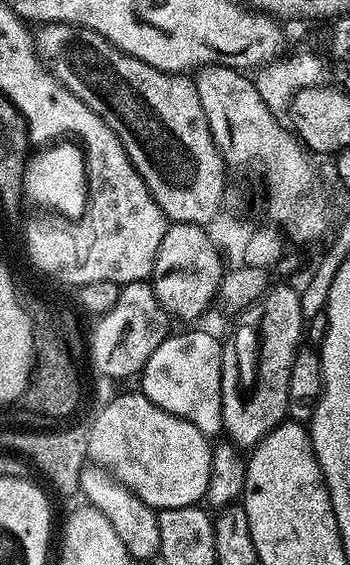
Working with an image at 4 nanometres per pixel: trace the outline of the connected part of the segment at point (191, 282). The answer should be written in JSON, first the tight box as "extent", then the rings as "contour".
{"extent":[150,222,225,319],"contour":[[[172,222],[166,236],[162,236],[150,285],[161,306],[175,319],[196,318],[211,304],[212,298],[214,302],[219,295],[220,281],[225,273],[225,260],[204,226],[196,226],[192,222]]]}

